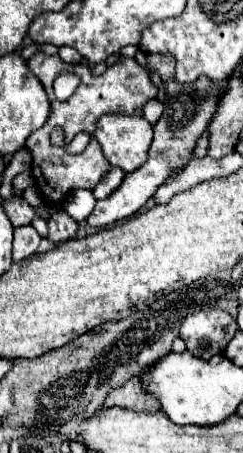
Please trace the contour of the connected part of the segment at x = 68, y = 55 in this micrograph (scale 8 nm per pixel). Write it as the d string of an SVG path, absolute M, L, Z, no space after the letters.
M62 46L62 48L58 48L58 56L60 56L64 62L70 62L70 64L78 64L78 62L82 62L82 56L80 56L74 48L70 48L70 46Z

